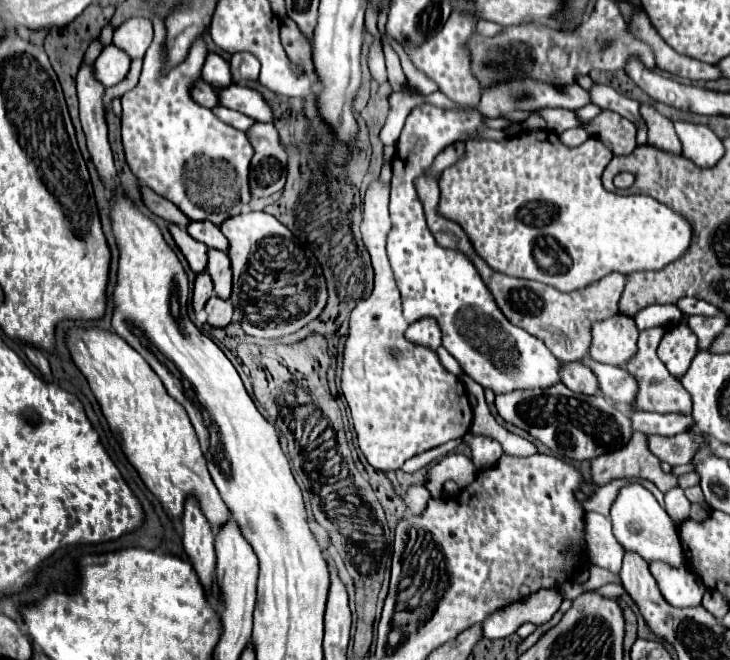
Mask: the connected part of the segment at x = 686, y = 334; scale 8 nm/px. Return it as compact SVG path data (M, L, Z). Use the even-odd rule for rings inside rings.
M686 324L668 328L668 332L664 334L658 346L658 358L664 362L668 372L676 378L682 378L696 352L698 352L696 334Z

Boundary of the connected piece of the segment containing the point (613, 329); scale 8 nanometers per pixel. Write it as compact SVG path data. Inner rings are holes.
M618 314L606 322L598 322L592 330L590 356L596 362L624 366L638 350L638 328L634 318Z

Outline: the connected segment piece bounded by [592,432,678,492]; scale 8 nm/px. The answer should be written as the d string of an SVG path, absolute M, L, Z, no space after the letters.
M634 432L624 448L606 452L592 460L592 478L596 486L624 476L642 476L654 482L662 492L678 486L676 478L660 470L660 460L650 452L648 436L642 432Z

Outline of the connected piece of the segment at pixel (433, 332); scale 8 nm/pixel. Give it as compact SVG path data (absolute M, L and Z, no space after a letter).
M420 318L418 322L412 322L410 328L406 330L406 338L410 342L418 342L422 346L438 348L442 344L442 330L434 318Z

